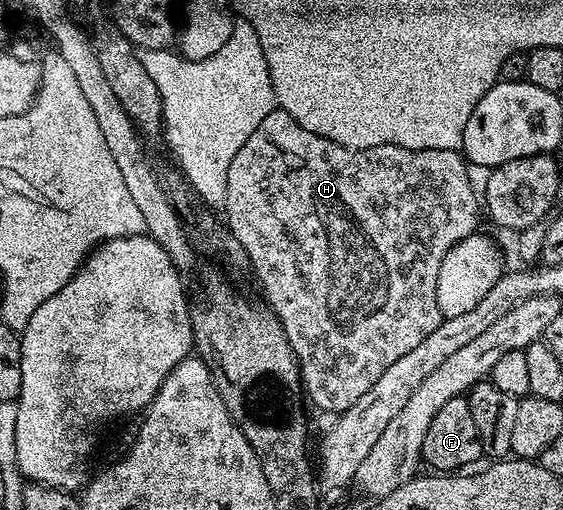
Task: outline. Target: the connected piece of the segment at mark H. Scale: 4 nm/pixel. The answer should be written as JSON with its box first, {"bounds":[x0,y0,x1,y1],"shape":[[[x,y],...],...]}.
{"bounds":[223,110,479,412],"shape":[[[276,110],[259,123],[255,132],[240,147],[231,161],[227,175],[226,200],[223,205],[223,216],[233,237],[243,246],[249,259],[248,267],[253,268],[261,288],[265,291],[264,299],[279,318],[283,330],[287,334],[293,353],[297,356],[297,365],[301,367],[303,392],[308,403],[322,412],[345,412],[375,382],[387,366],[399,362],[403,354],[408,354],[432,334],[441,325],[442,314],[437,301],[437,283],[439,282],[439,266],[443,266],[443,258],[451,246],[463,242],[463,238],[474,235],[477,228],[477,204],[479,208],[479,192],[473,189],[471,171],[464,155],[458,150],[407,150],[403,146],[388,144],[374,148],[348,148],[339,146],[339,142],[331,142],[319,134],[311,134],[311,130],[303,130],[291,114]]]}

